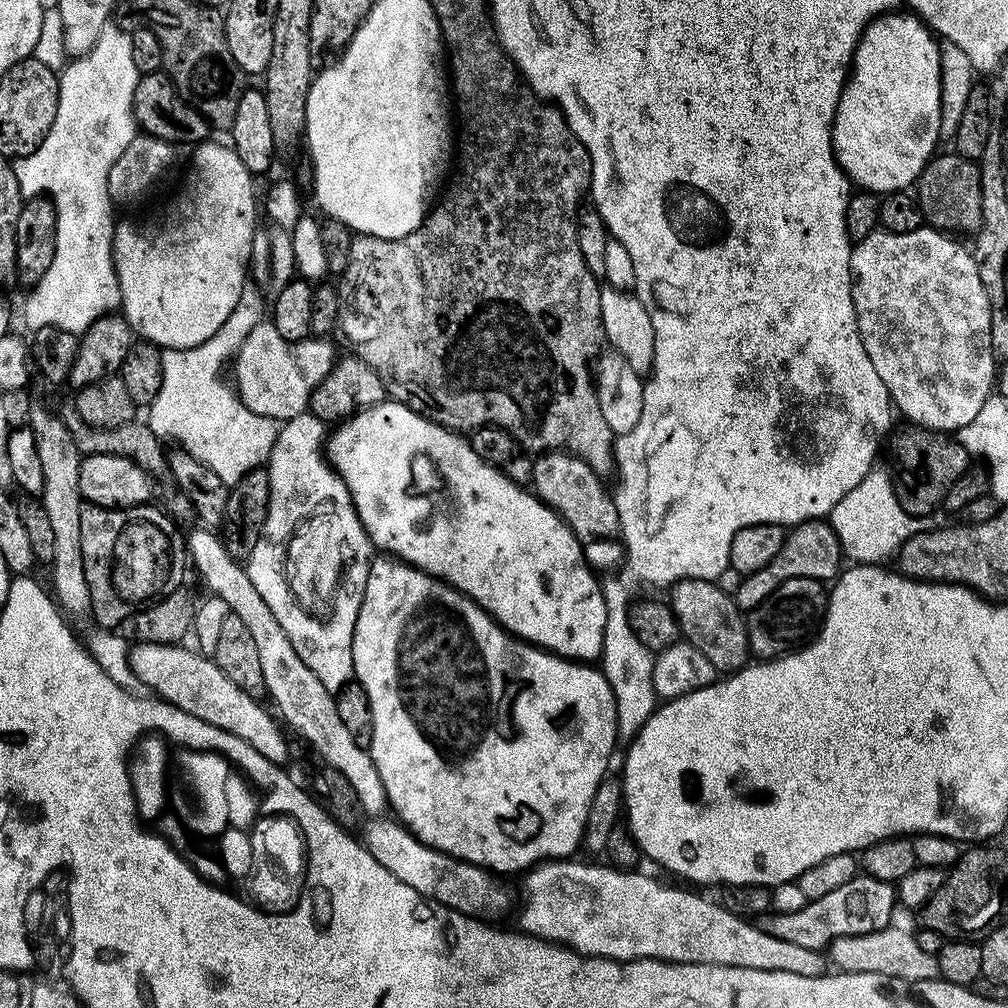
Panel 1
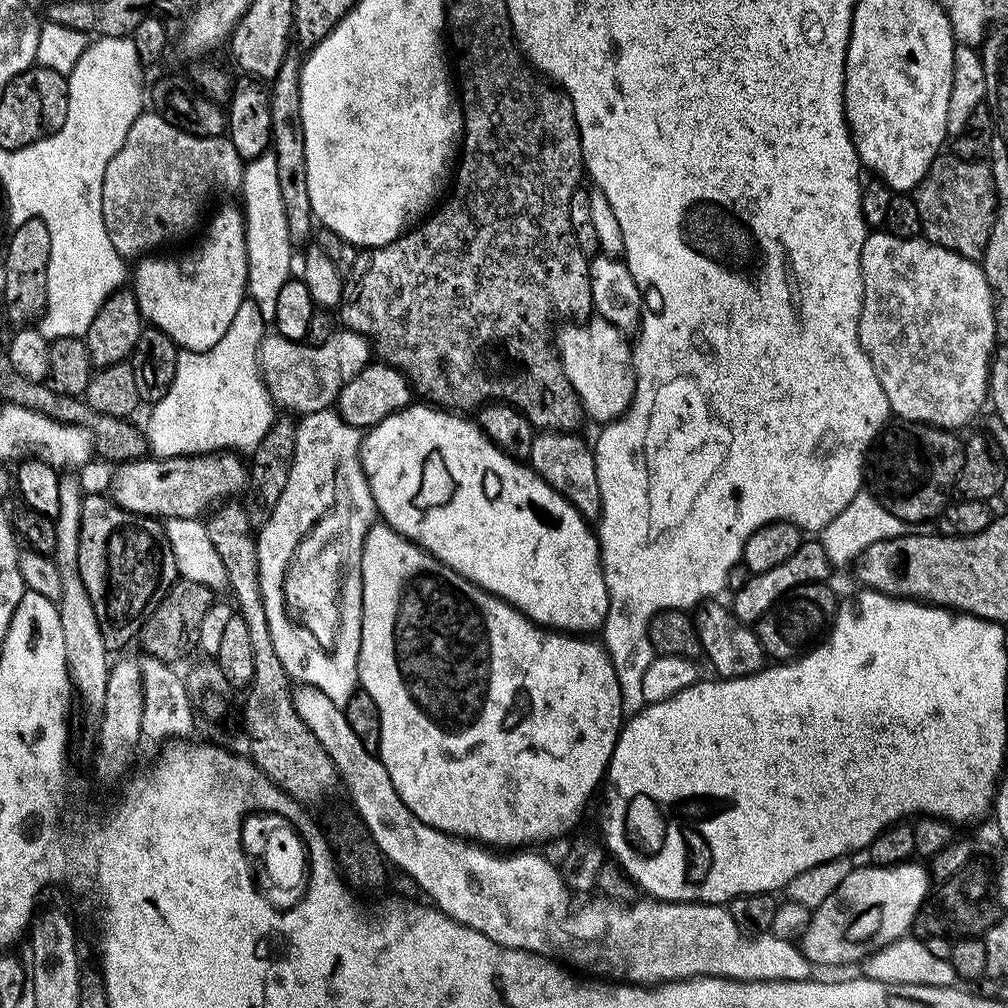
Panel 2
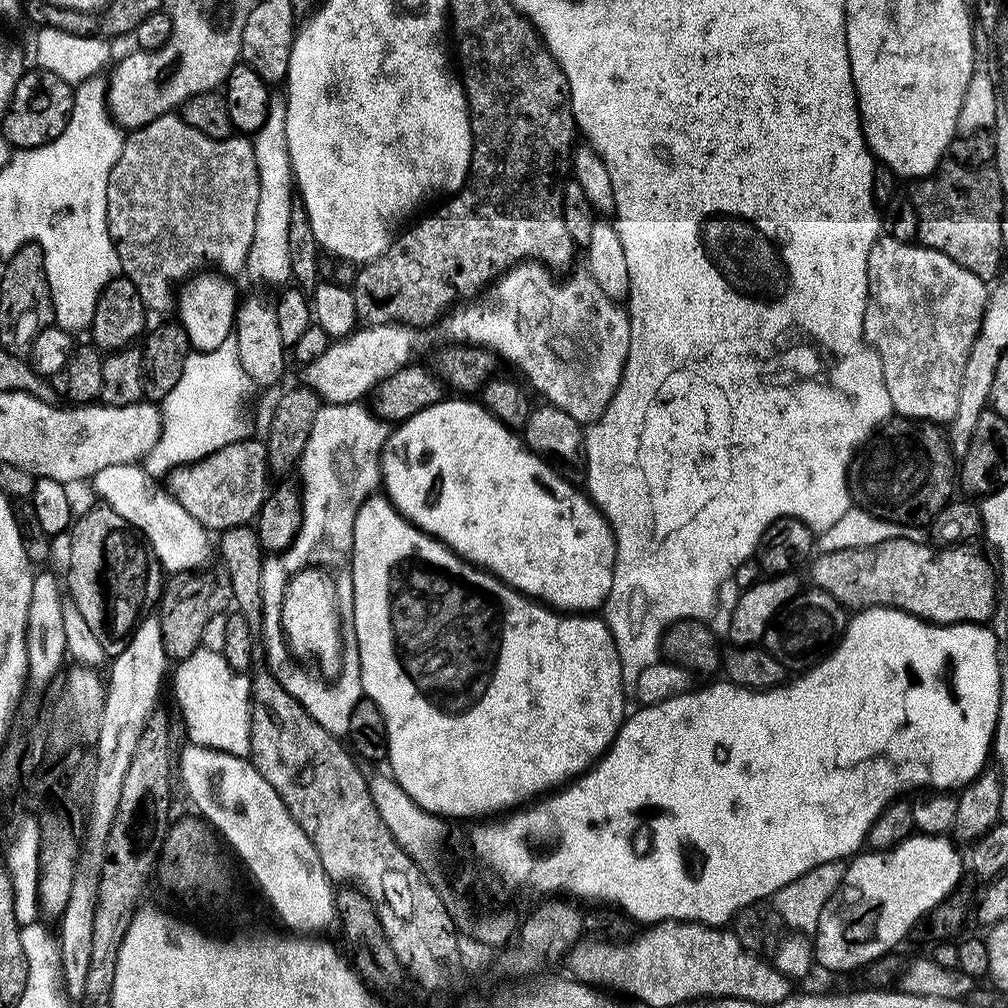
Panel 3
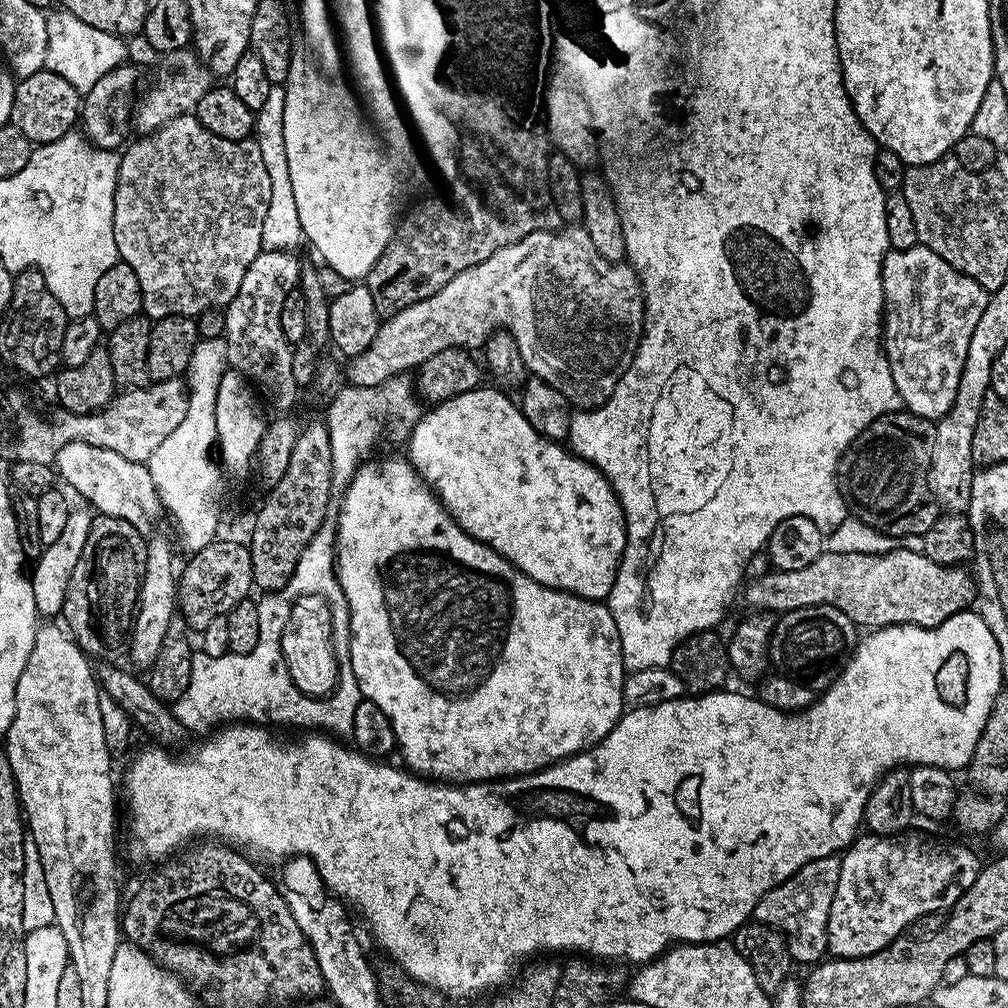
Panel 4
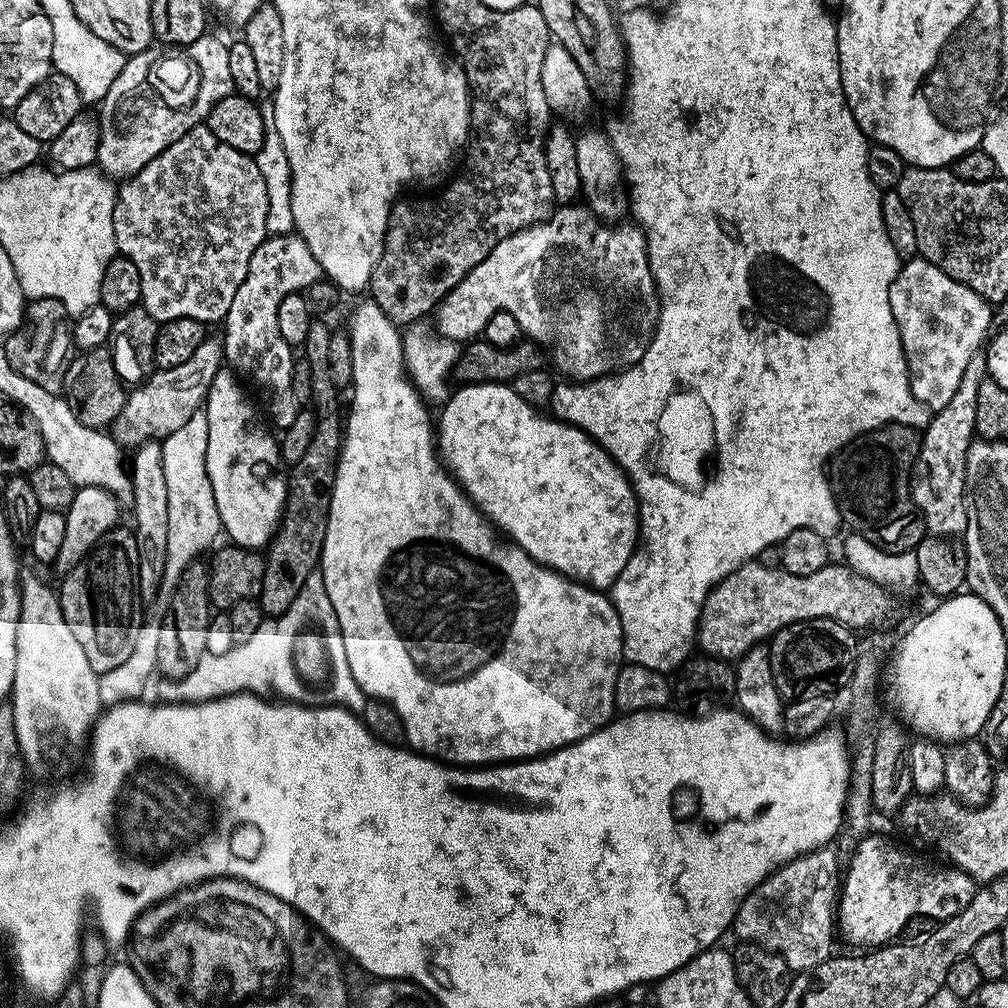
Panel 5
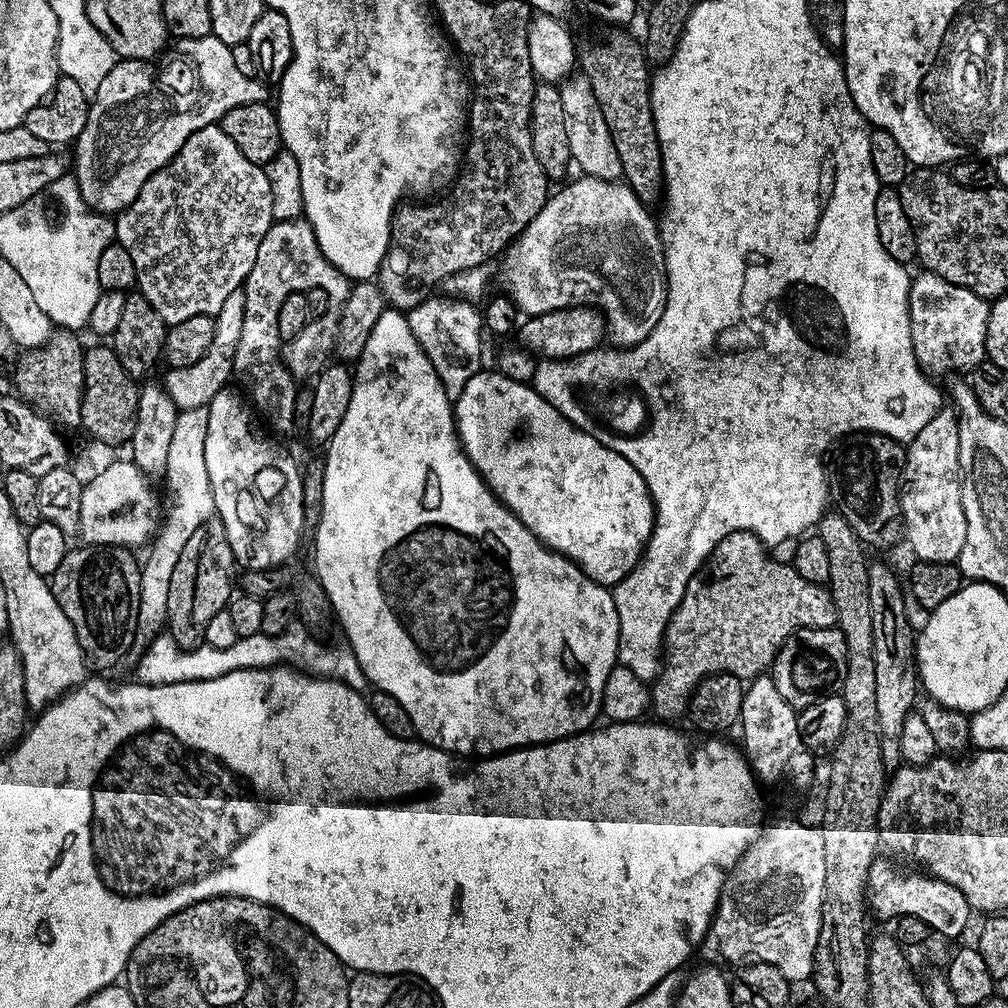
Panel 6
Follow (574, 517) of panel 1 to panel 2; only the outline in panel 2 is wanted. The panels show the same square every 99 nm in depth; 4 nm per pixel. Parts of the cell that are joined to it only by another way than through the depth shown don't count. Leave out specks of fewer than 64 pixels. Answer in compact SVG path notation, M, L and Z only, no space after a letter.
M574 432L537 433L534 437L529 467L535 470L556 492L561 493L590 522L599 519L601 490L598 487L596 458L593 449Z

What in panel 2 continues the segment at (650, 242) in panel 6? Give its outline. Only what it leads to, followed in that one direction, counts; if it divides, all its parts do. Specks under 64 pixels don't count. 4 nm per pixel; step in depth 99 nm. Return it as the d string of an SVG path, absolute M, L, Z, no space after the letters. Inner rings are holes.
M599 318L568 322L561 328L564 329L558 339L560 365L580 399L583 415L597 420L600 426L617 420L630 406L636 393L636 372L632 369L629 337L610 322ZM347 330L333 332L330 339L321 344L297 342L268 334L259 346L257 362L260 377L275 407L303 417L335 405L342 386L370 362L370 341L367 336Z

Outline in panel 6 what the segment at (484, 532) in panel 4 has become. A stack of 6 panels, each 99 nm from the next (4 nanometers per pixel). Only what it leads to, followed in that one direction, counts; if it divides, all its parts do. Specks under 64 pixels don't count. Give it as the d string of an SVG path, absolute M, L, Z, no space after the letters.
M481 370L473 374L473 377L466 382L461 396L454 400L454 415L456 434L460 438L461 448L468 455L468 460L479 472L480 477L484 479L489 490L524 523L526 530L530 530L530 534L538 537L547 548L562 554L568 560L573 560L589 578L599 584L615 586L635 570L637 562L644 554L648 539L652 537L652 525L656 523L656 510L652 506L646 482L642 482L642 474L638 474L638 470L634 470L634 466L630 466L630 462L626 462L626 458L622 458L622 454L618 454L607 448L602 442L598 442L598 438L589 431L574 426L571 420L567 420L558 410L554 410L554 406L550 406L550 402L546 402L546 398L539 396L531 383L514 381L512 378L504 377L497 370L491 370L491 372Z

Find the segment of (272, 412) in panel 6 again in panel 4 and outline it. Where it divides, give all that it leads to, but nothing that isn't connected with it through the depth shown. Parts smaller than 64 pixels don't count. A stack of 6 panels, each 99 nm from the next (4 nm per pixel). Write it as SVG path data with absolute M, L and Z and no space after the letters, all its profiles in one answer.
M295 251L266 252L254 258L247 267L246 275L238 286L238 292L224 310L224 335L222 339L226 344L225 356L227 365L235 372L247 377L255 387L264 392L265 398L271 406L278 410L293 408L300 386L294 382L292 345L282 331L281 312L282 303L292 291L297 289L300 281L301 257L296 257Z

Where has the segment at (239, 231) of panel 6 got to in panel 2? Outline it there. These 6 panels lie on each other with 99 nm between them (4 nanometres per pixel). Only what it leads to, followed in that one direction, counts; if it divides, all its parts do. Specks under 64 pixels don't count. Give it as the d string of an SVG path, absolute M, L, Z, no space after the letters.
M154 110L141 111L134 126L130 126L130 134L126 134L126 142L122 142L122 150L118 150L118 154L114 154L114 158L110 158L110 166L106 166L106 174L102 178L102 222L106 222L106 234L110 238L110 242L114 242L114 250L118 250L118 254L124 257L125 261L132 262L137 258L147 257L149 254L163 249L160 248L163 244L168 244L171 240L176 240L179 236L194 231L200 215L204 212L204 207L208 204L208 199L215 192L234 192L236 194L241 191L245 163L238 154L238 150L234 150L234 146L228 141L227 135L198 138L194 134L166 122L166 118L162 118Z

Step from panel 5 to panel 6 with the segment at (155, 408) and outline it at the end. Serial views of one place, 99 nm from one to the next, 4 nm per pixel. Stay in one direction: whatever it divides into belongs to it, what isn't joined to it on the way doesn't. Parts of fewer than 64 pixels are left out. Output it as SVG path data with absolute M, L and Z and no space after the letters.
M241 291L230 294L226 298L222 310L214 317L216 329L214 330L214 342L210 342L210 350L194 362L194 366L182 366L181 368L168 368L165 371L162 387L177 409L202 408L212 399L214 394L225 391L229 387L228 379L233 379L234 373L232 363L234 362L235 347L238 344L238 338L242 331L243 311L245 309L243 294Z

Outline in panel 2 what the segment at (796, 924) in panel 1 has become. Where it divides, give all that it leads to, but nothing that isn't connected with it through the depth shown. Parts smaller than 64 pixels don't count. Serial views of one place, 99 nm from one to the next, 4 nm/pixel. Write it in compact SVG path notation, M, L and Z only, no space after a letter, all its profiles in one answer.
M920 862L891 864L888 868L853 867L852 873L842 878L842 886L838 886L838 890L834 890L834 894L830 894L830 898L826 898L826 902L822 902L822 906L815 908L809 915L808 929L798 940L798 947L804 957L813 966L825 964L826 967L832 968L835 964L859 965L871 952L876 952L882 946L909 935L911 928L908 927L916 924L916 916L930 891L929 869L925 865L923 868L922 865L916 863Z

